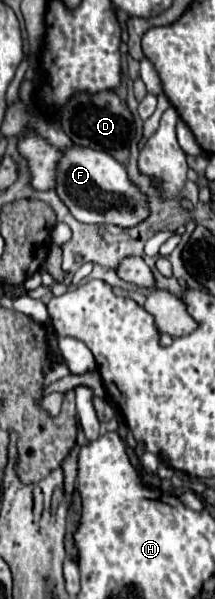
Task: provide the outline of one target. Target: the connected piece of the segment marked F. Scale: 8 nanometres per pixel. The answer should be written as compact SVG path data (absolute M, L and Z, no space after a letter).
M81 146L65 148L57 166L55 192L65 202L69 212L85 224L113 224L117 228L129 230L143 224L151 214L147 194L143 194L139 186L129 180L129 174L121 162L101 150Z

